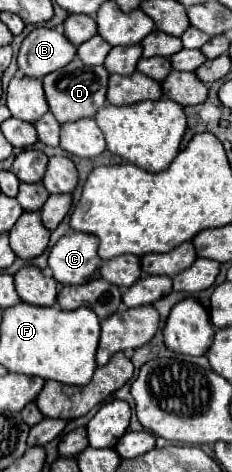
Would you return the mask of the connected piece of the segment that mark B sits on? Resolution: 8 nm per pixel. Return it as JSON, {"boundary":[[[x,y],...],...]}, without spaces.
{"boundary":[[[36,27],[20,45],[18,69],[26,77],[42,79],[44,75],[68,65],[74,57],[76,47],[66,41],[64,33],[48,27]]]}

